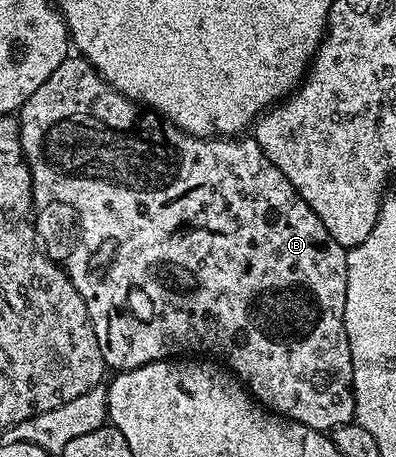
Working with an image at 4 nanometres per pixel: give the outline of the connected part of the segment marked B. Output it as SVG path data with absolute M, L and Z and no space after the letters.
M79 56L64 58L62 64L58 64L58 68L54 68L54 72L50 72L50 77L36 89L34 96L30 96L30 100L26 100L26 104L20 106L18 121L20 124L20 147L32 177L32 209L36 223L36 236L40 239L40 244L44 247L44 253L47 254L48 259L51 262L57 262L70 276L74 288L78 288L78 296L82 296L82 300L90 312L90 320L94 324L94 336L98 336L98 348L102 348L105 367L112 369L113 366L113 371L123 372L142 368L151 362L172 360L177 356L207 356L209 359L219 360L227 369L231 370L241 382L246 384L248 393L261 406L271 410L274 414L279 414L282 418L288 418L291 422L301 422L315 430L331 432L355 419L356 401L352 387L352 361L350 360L350 344L344 323L348 250L342 244L338 244L338 240L334 240L334 236L330 236L330 232L326 232L326 224L322 224L322 220L318 220L314 208L310 208L306 204L306 200L302 200L298 196L298 192L290 184L290 180L286 180L286 176L282 172L278 172L278 168L274 168L274 164L270 164L270 160L266 160L266 152L262 152L262 148L256 143L255 137L240 136L235 140L229 140L227 138L199 138L193 134L187 134L185 130L178 129L173 122L169 122L161 114L157 114L155 110L149 110L141 106L139 102L132 102L126 95L117 92L110 83L102 80L99 72L85 58Z

